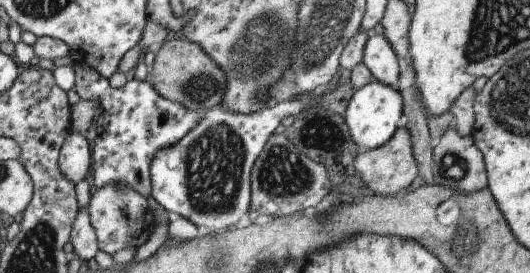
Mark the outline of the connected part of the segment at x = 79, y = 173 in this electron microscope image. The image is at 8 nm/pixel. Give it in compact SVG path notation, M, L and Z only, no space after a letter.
M68 132L62 147L59 149L58 171L72 183L76 185L82 181L90 171L91 151L84 134Z

